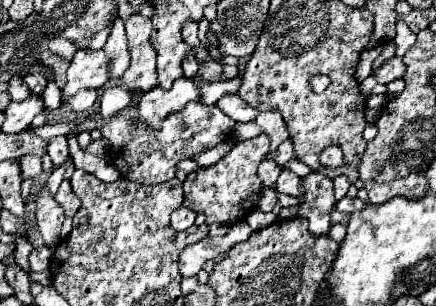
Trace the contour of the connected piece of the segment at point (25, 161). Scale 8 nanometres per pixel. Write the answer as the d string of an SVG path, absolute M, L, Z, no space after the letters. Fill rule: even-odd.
M22 156L18 160L18 164L20 164L20 172L22 172L24 180L34 178L34 176L38 176L42 172L42 160L36 158L36 156Z

